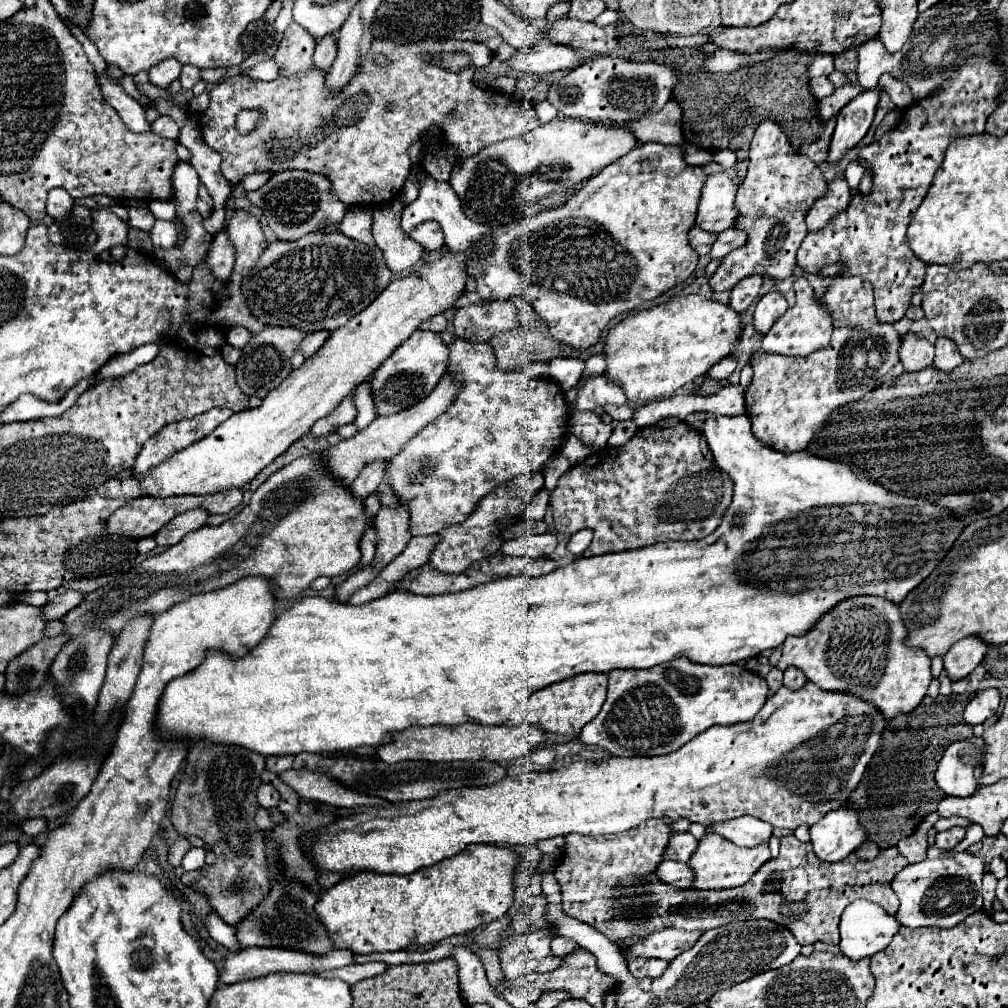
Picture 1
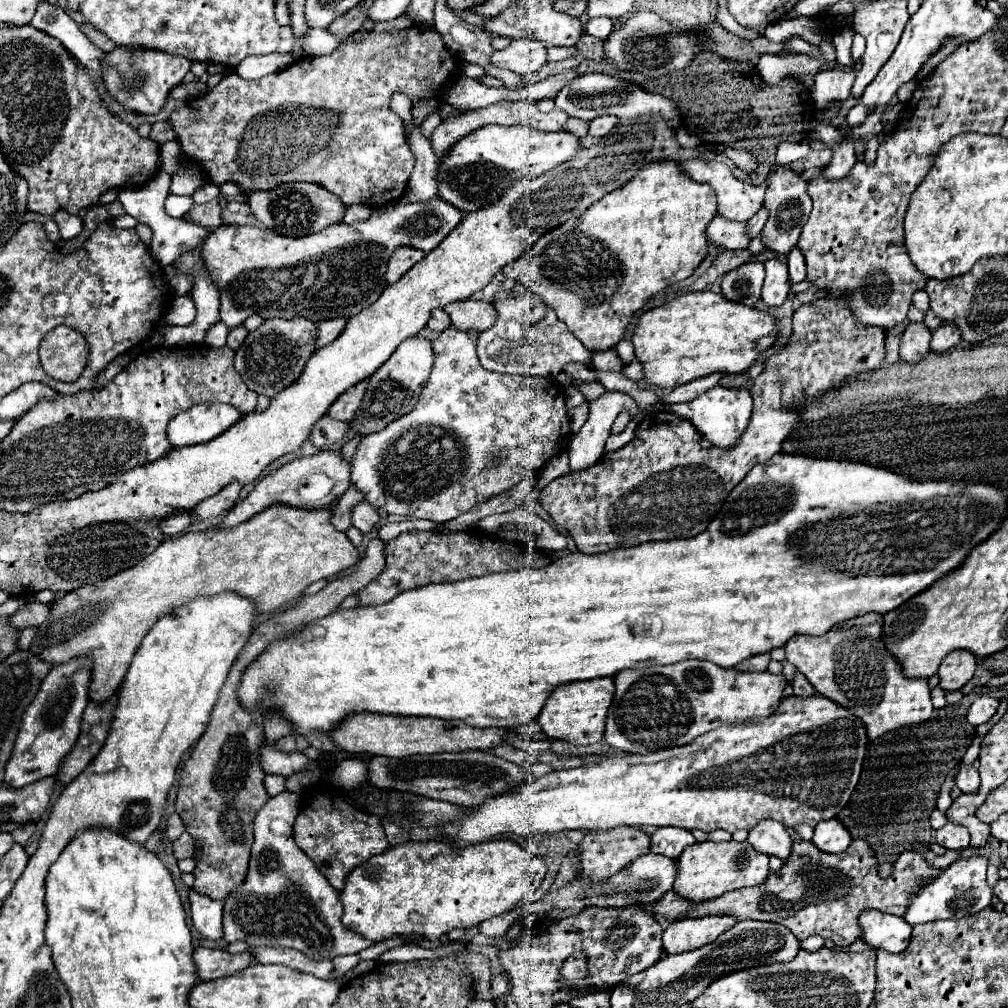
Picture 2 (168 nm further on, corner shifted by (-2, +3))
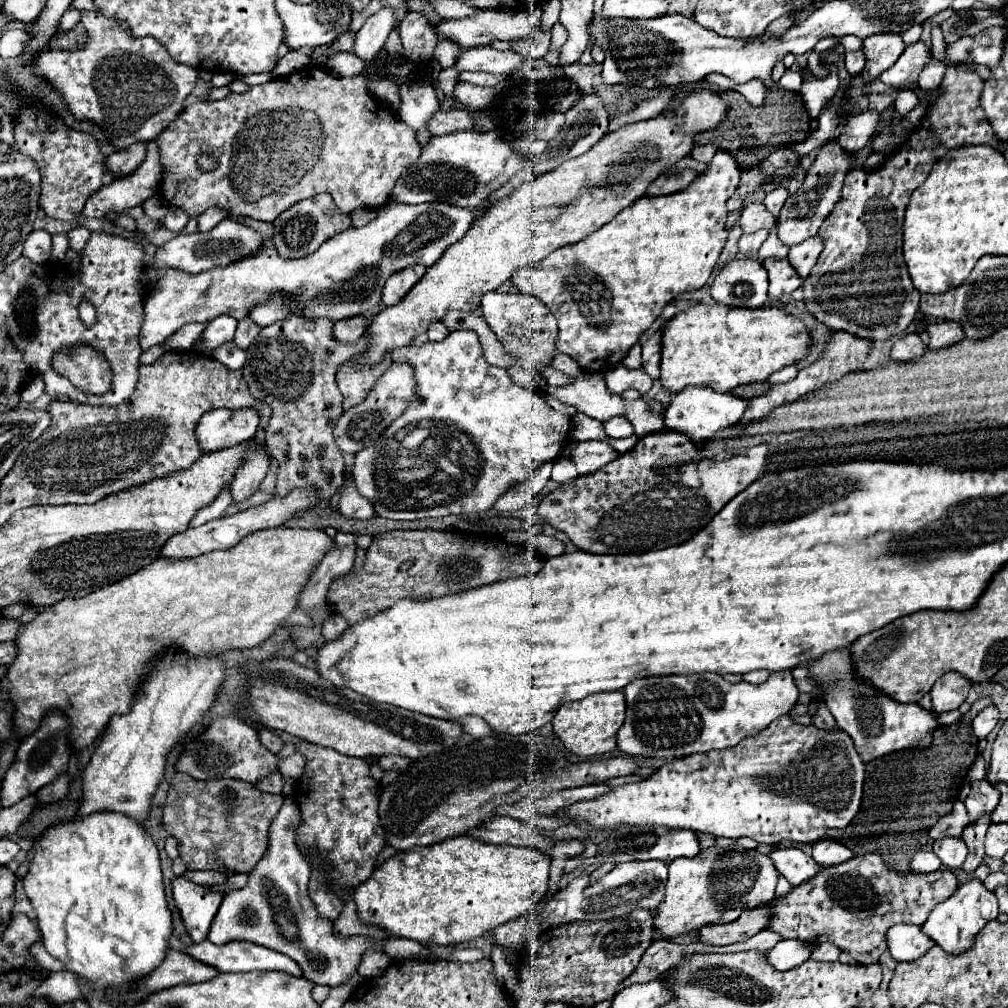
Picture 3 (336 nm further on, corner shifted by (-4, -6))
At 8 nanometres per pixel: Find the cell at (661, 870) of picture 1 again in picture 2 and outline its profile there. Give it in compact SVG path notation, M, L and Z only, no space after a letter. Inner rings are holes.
M648 852L640 858L636 858L630 866L620 870L610 880L588 886L582 896L586 900L586 906L600 906L600 908L626 908L632 904L648 904L648 902L660 898L664 892L672 890L674 878L676 878L676 860Z

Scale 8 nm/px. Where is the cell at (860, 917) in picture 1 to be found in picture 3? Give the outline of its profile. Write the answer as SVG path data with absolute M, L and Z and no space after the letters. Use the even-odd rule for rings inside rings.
M900 923L888 931L888 949L896 961L916 961L934 947L928 935L922 935L922 927Z

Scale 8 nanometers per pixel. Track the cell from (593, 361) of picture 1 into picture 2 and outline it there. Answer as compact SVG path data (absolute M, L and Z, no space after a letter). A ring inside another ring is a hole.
M624 338L624 340L618 342L616 352L618 352L618 358L620 358L624 364L628 364L628 362L634 360L634 348L632 348L632 342L630 342L628 338Z

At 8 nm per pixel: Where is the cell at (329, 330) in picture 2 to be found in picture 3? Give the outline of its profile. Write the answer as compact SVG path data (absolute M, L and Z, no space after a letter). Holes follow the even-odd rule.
M354 315L350 319L342 319L342 321L336 321L334 325L334 335L338 341L342 343L352 343L352 341L358 341L366 329L370 325L370 319L364 317L364 315Z

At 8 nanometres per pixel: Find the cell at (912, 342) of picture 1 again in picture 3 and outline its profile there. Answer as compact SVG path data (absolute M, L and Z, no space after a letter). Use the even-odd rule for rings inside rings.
M916 333L912 335L904 335L902 339L898 339L890 351L890 357L894 361L910 361L916 359L924 353L924 345L920 341L920 337Z

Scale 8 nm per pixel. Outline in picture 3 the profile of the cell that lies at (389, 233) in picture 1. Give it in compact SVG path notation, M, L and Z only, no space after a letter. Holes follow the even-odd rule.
M414 265L414 267L394 273L382 289L382 307L390 307L390 305L398 303L400 299L404 299L408 295L408 291L424 277L424 273L426 273L424 265Z

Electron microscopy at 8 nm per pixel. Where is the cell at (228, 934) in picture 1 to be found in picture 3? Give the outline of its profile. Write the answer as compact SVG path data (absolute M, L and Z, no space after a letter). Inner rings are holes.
M180 875L172 881L172 897L192 941L204 941L224 893L210 891Z

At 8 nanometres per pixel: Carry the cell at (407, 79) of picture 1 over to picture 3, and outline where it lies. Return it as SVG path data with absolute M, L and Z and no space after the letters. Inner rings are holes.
M308 65L302 71L296 71L294 75L286 75L282 79L272 79L266 85L254 85L250 87L248 93L238 95L238 93L230 93L226 99L222 101L200 101L194 103L190 107L186 107L178 119L174 123L170 123L170 127L156 139L158 143L158 153L160 153L160 165L162 165L162 181L160 181L160 195L174 207L182 207L182 211L186 211L186 215L198 217L200 213L204 213L210 207L220 207L236 217L252 217L258 221L274 221L282 211L290 209L294 203L302 201L302 199L310 199L316 197L320 193L328 193L332 195L336 207L350 215L354 209L358 207L382 207L388 199L390 199L390 191L396 185L398 177L402 173L408 171L408 167L420 157L421 149L416 140L405 140L410 137L410 129L404 124L389 108L378 106L379 102L367 87L364 87L364 77L332 77L324 67L316 67L316 65ZM202 153L210 153L214 155L220 165L216 171L212 173L202 173L196 165L198 157Z

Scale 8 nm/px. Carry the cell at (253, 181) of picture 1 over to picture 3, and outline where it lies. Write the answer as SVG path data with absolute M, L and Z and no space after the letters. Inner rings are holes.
M208 209L208 211L204 211L202 215L198 215L196 217L196 221L198 221L198 231L208 231L208 229L212 229L218 221L222 221L226 217L226 211L222 211L222 209Z

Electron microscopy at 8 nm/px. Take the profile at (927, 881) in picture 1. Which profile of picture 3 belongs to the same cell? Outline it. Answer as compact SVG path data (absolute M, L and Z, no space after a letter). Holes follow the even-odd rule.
M972 879L964 885L960 885L954 895L950 899L946 899L944 903L940 903L938 907L934 907L934 911L930 913L928 921L922 925L924 933L928 933L946 953L950 955L958 955L968 951L968 947L974 945L974 939L978 935L978 931L982 931L982 927L988 921L994 921L998 917L998 903L996 903L996 895L992 891L988 891L982 881Z

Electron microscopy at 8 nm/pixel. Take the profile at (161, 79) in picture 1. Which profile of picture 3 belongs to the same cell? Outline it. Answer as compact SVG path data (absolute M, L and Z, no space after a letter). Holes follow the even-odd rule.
M82 11L82 25L86 27L84 47L74 51L42 51L32 63L32 75L44 79L62 95L74 119L100 125L114 151L126 151L134 143L156 141L156 137L182 113L182 103L194 89L198 71L194 67L174 63L168 51L154 37L132 37L126 21L122 19L106 19L98 11Z

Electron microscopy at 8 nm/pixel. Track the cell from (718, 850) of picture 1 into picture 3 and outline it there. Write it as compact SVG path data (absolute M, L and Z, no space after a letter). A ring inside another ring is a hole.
M702 851L696 857L678 857L670 863L668 883L658 911L654 911L654 939L674 939L682 933L698 931L704 925L732 923L742 911L770 903L778 881L772 859L758 851L734 851L710 857Z

